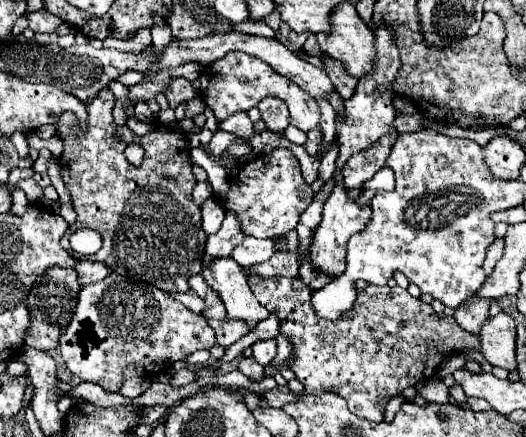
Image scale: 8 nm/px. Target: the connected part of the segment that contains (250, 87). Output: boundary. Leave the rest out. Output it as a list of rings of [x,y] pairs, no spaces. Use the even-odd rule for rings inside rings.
[[[228,52],[224,58],[210,64],[200,74],[200,84],[202,84],[200,86],[202,100],[214,110],[214,116],[220,122],[224,118],[228,118],[230,114],[246,112],[246,110],[258,106],[258,102],[264,96],[270,96],[270,94],[282,98],[288,104],[292,126],[308,132],[320,122],[320,110],[318,110],[318,104],[312,96],[308,96],[304,90],[300,90],[300,86],[296,86],[290,78],[278,74],[268,64],[260,62],[256,56],[250,56],[250,54],[244,54],[244,52]]]

